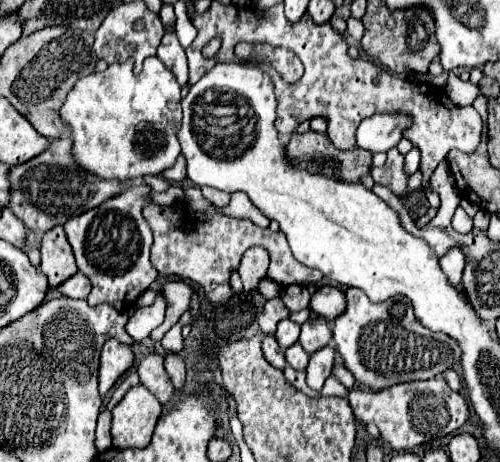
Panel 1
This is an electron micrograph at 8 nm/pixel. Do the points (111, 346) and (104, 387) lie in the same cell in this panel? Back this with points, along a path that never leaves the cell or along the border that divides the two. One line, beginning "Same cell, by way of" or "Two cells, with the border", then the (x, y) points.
Same cell, by way of (110, 371)

